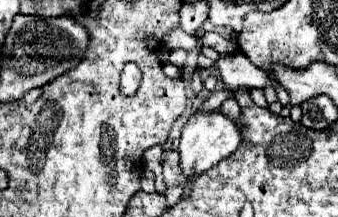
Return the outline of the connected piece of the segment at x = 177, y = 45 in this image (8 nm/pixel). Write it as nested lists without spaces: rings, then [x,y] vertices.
[[[181,27],[171,29],[167,33],[165,41],[163,41],[163,45],[167,49],[185,49],[185,51],[191,51],[195,47],[195,43],[197,43],[197,39],[193,35],[189,35],[189,33],[185,33]]]

